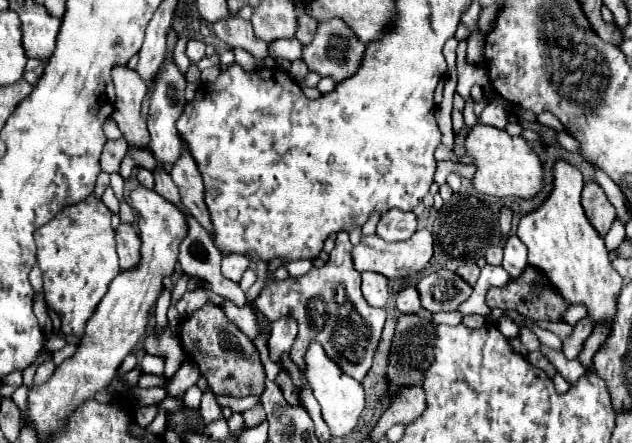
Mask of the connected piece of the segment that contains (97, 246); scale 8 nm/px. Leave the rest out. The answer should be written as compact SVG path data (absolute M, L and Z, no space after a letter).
M92 195L58 213L50 223L36 229L38 263L44 273L44 297L50 309L60 317L60 331L64 335L84 335L84 327L96 305L108 291L110 281L120 273L114 229L110 225L112 213L100 199Z

